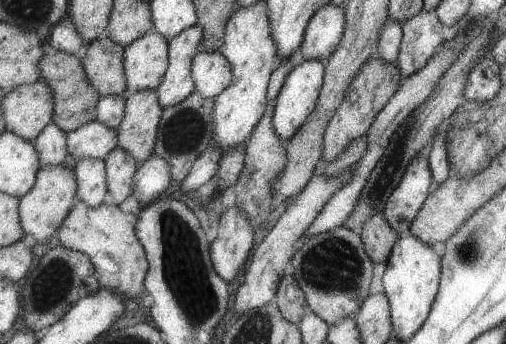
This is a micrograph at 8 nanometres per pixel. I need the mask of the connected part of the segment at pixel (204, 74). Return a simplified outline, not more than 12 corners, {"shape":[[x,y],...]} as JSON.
{"shape":[[202,48],[193,61],[198,92],[215,98],[232,85],[222,50]]}

